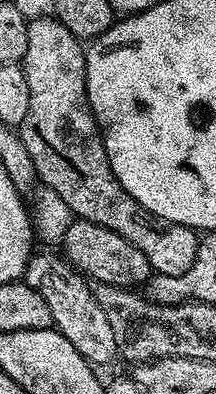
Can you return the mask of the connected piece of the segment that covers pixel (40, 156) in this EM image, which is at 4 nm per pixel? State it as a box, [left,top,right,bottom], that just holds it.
[17,18,199,277]

